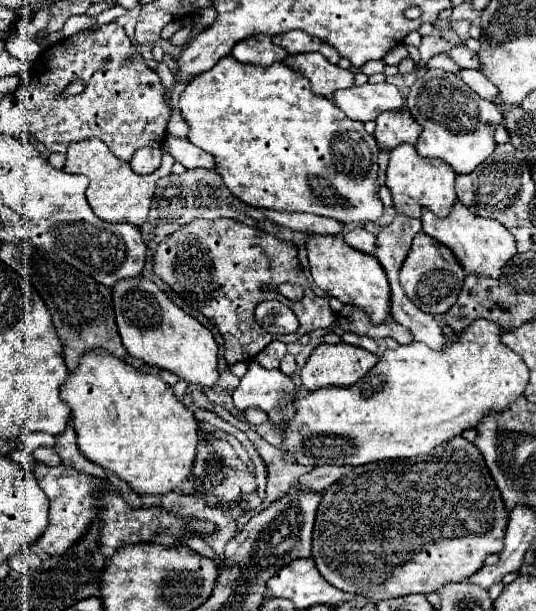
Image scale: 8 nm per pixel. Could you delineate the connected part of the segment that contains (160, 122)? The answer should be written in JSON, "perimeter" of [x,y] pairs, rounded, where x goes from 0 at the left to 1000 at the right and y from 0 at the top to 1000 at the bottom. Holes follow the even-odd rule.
{"perimeter":[[[218,38],[188,41],[181,51],[166,54],[147,51],[129,64],[118,64],[80,80],[73,97],[62,100],[58,113],[43,123],[43,133],[32,142],[32,172],[47,185],[50,214],[91,247],[121,250],[129,234],[181,224],[196,231],[203,244],[229,264],[244,264],[252,244],[274,237],[300,237],[312,221],[312,198],[319,195],[319,175],[308,169],[308,142],[300,139],[297,123],[271,106],[263,90],[252,87],[229,44]],[[144,126],[162,136],[162,146],[140,159],[110,159],[125,146],[132,129]]]}

